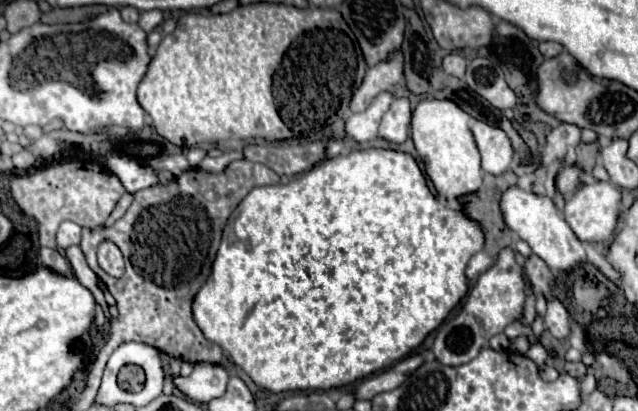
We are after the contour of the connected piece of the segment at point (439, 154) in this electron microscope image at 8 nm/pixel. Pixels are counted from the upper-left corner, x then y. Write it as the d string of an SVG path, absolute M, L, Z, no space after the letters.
M429 96L423 98L413 110L411 118L413 142L441 198L467 196L469 192L475 192L481 186L483 176L481 158L469 122L471 116L463 108L459 108L459 104L455 104L453 100L439 100Z

